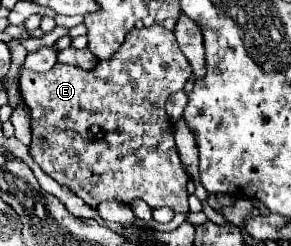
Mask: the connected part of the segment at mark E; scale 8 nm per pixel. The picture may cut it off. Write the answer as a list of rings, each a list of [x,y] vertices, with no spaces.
[[[162,25],[132,29],[122,47],[108,61],[98,61],[94,71],[62,63],[56,63],[46,73],[24,69],[18,85],[20,97],[30,109],[30,155],[34,163],[54,181],[70,187],[90,207],[96,207],[102,201],[130,203],[142,199],[152,209],[170,207],[174,213],[186,213],[188,173],[178,159],[174,131],[164,103],[174,91],[184,89],[190,73],[190,63],[180,53],[174,33]]]

